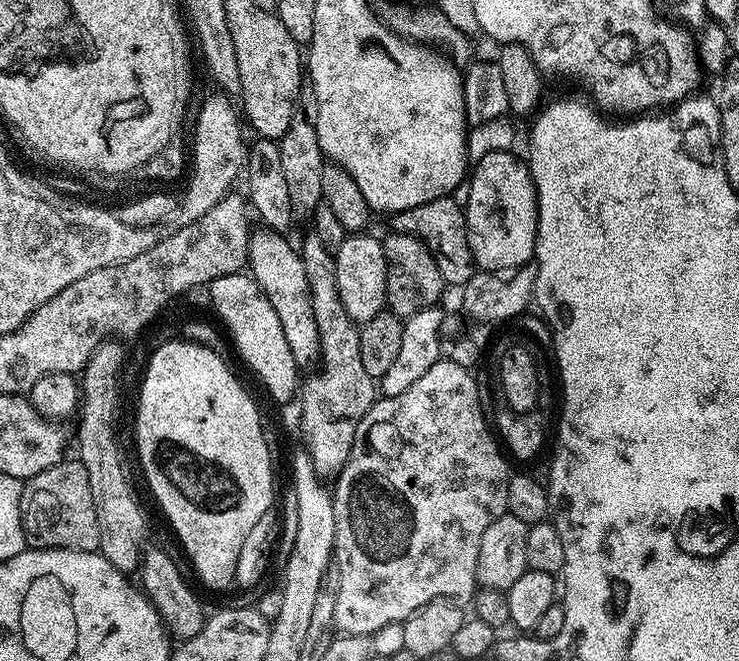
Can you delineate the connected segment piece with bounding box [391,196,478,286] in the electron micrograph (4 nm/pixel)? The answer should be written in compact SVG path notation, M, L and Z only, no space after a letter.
M443 196L434 202L426 202L426 206L414 206L410 210L393 215L391 220L393 229L408 232L428 246L445 285L462 286L478 271L470 250L464 210L461 201L456 201L456 198Z

